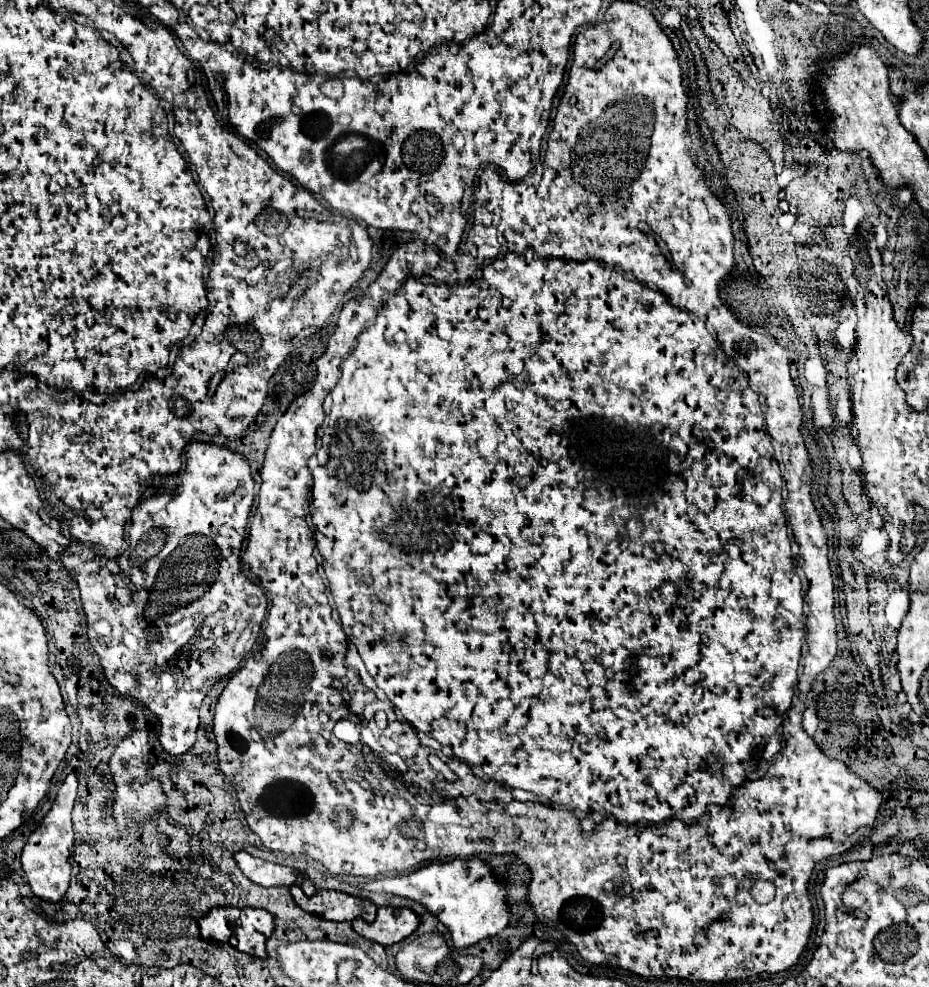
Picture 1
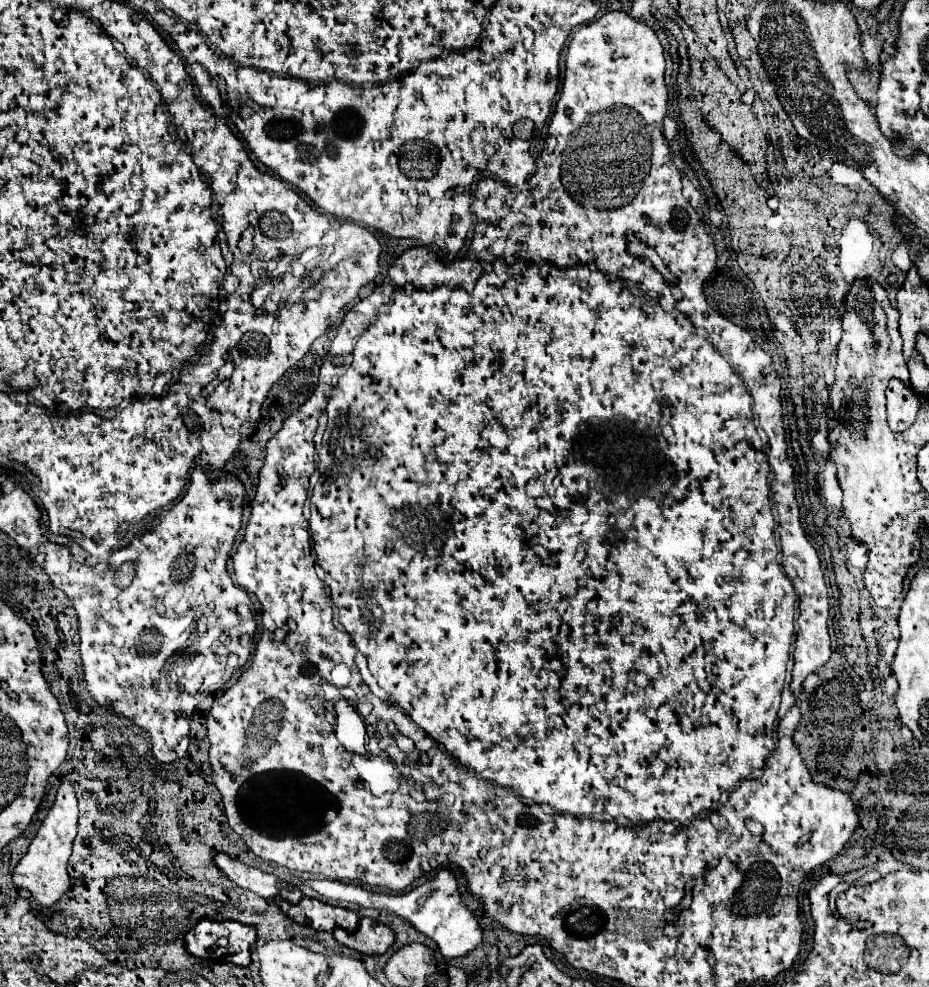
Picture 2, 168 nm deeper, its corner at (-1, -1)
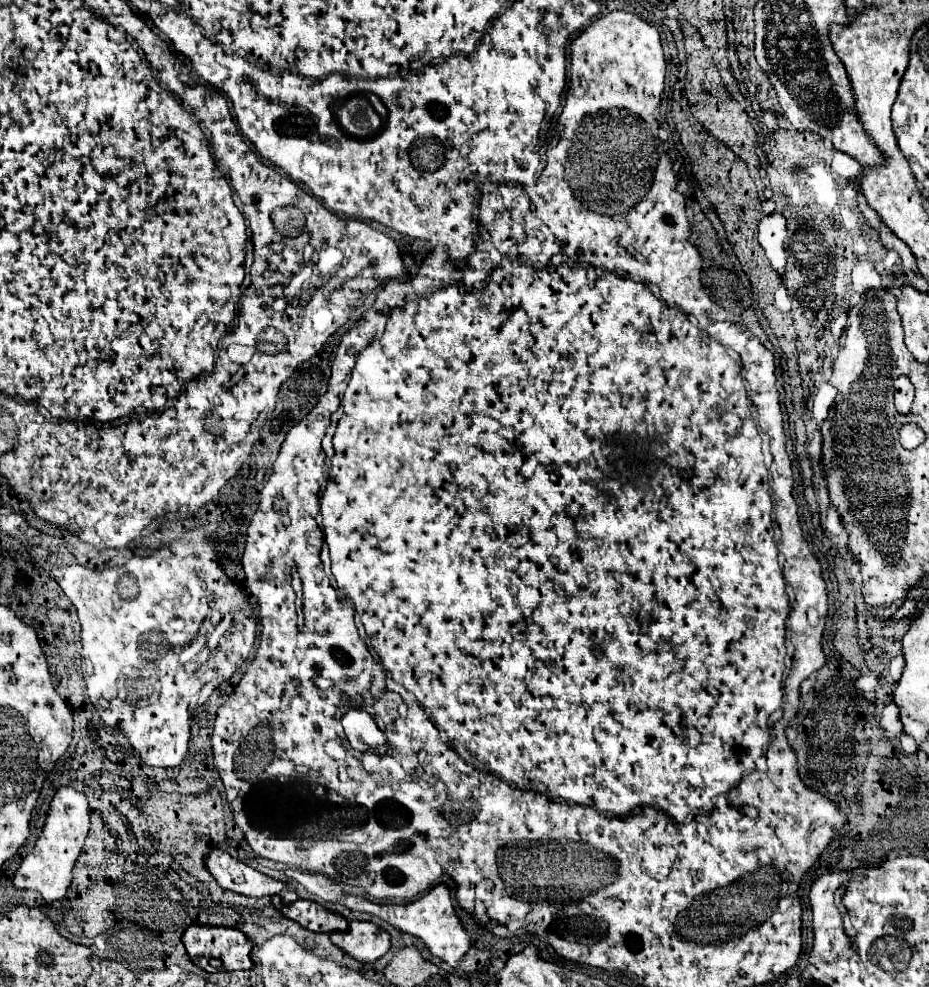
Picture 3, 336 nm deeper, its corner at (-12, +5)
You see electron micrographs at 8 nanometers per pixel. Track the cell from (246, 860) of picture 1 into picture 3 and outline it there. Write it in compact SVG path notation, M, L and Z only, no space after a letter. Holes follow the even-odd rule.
M212 849L204 857L204 867L208 869L208 873L216 879L216 883L222 889L234 891L238 895L256 897L256 899L278 895L282 899L282 903L292 903L298 899L298 895L290 883L282 883L264 873L258 873L256 869L230 857L222 849Z

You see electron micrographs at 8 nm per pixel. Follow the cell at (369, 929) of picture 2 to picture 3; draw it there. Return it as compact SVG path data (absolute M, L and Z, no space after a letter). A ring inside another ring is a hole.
M352 921L346 931L330 933L330 937L338 949L360 963L374 963L390 949L388 933L368 921Z

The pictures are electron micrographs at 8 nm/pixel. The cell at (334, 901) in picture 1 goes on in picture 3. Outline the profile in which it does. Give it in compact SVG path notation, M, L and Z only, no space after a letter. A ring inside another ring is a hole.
M272 897L272 905L288 919L296 921L298 925L314 931L314 933L332 933L332 931L344 931L348 929L348 921L328 909L324 909L318 903L298 899L290 905L282 905L280 897Z

